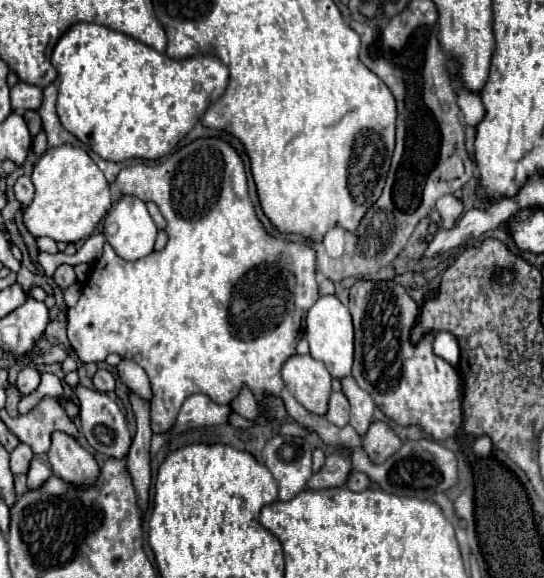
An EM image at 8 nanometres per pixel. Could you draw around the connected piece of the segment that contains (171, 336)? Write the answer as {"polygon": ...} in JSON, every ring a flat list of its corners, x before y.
{"polygon":[[197,139,159,165,125,167,115,185,123,195,139,195,139,199,157,203,167,219,169,241,163,251,133,263,121,259,105,243,103,257,83,283,77,305,67,313,69,343,79,359,99,363,105,361,105,355,119,353,123,359,141,365,155,389,153,433,165,433,173,427,189,395,205,393,215,403,229,405,243,385,255,389,261,399,271,383,283,383,281,367,295,355,299,341,299,319,293,311,295,277,289,271,289,257,281,251,285,241,269,237,255,215,247,195,243,161,235,149,221,139]]}

